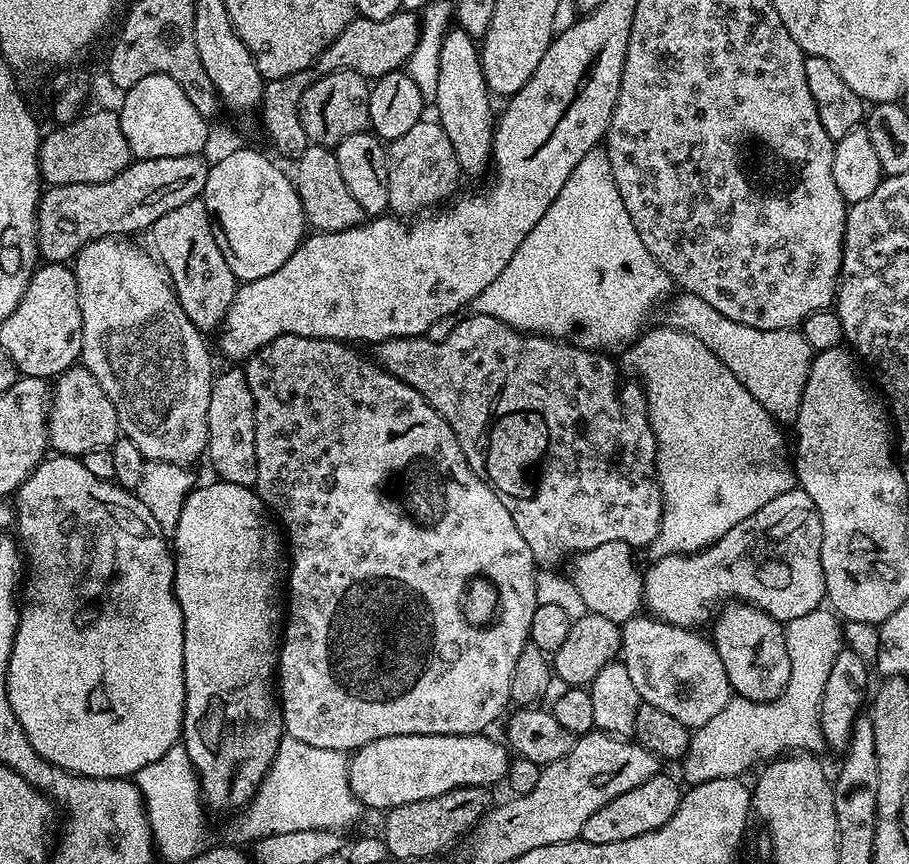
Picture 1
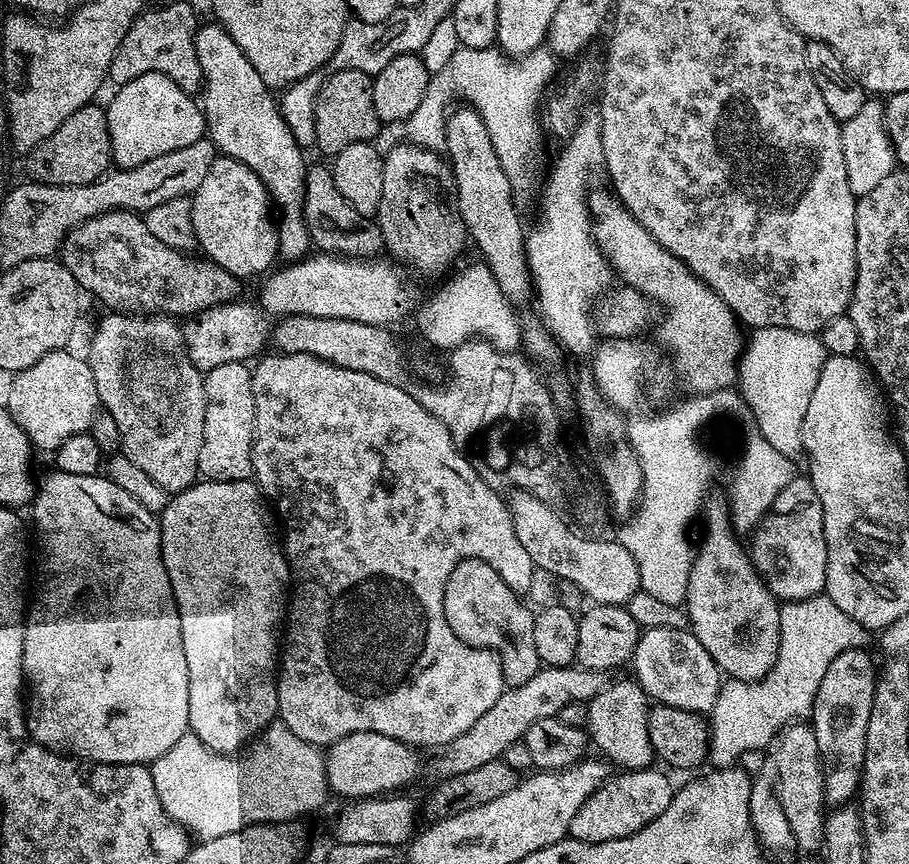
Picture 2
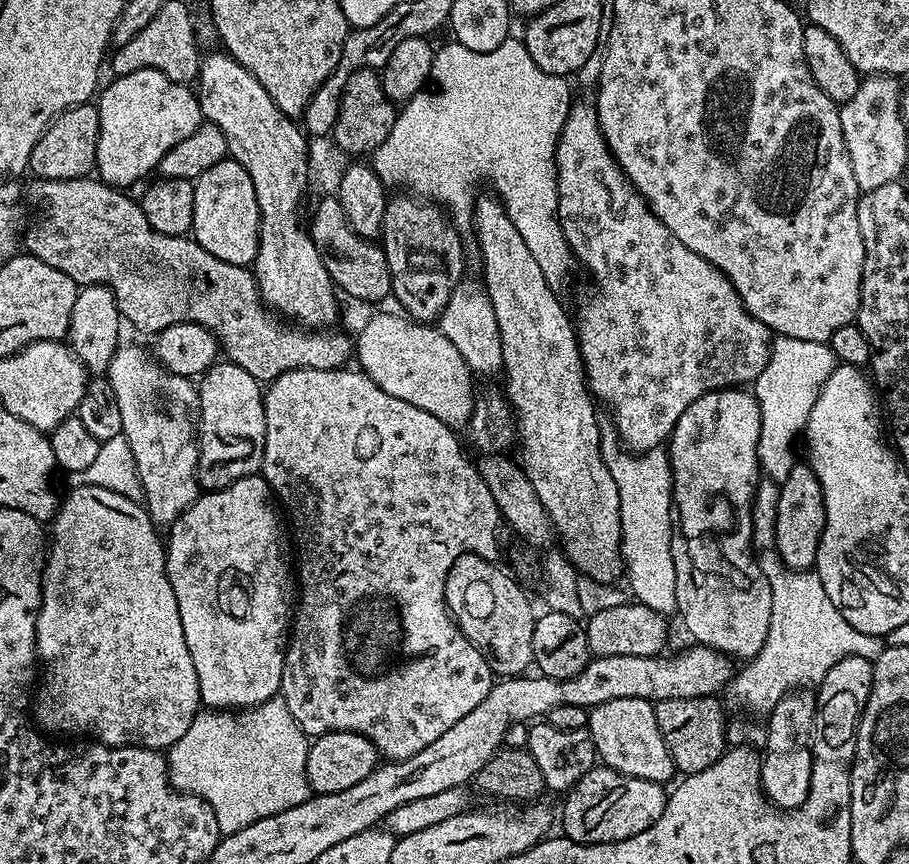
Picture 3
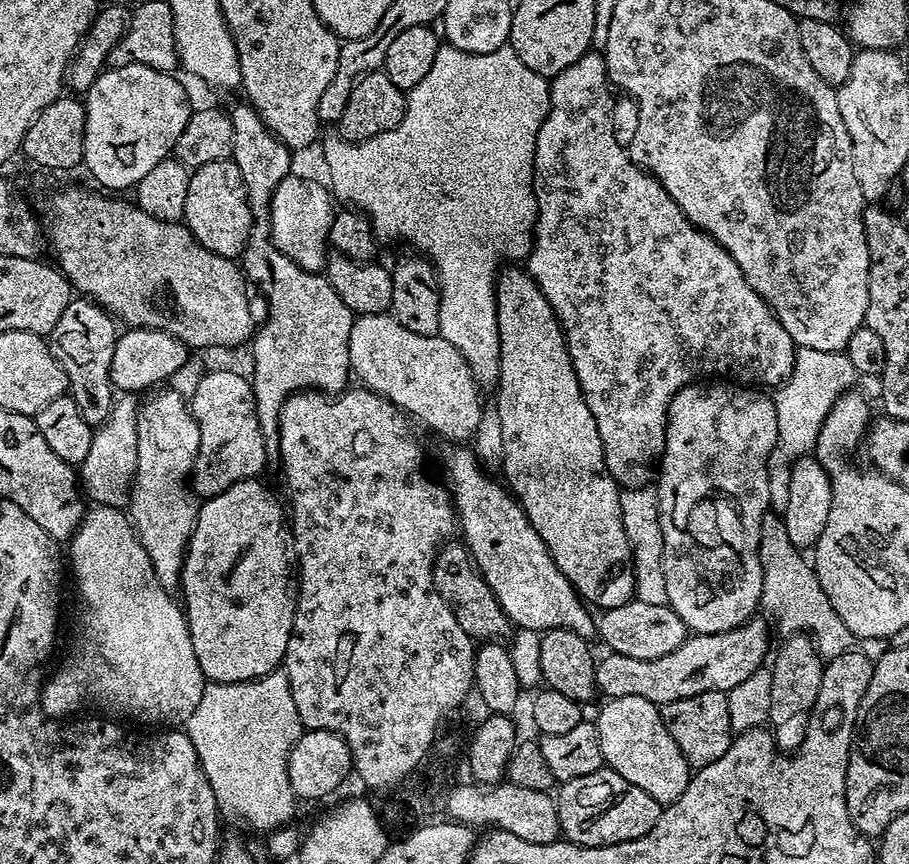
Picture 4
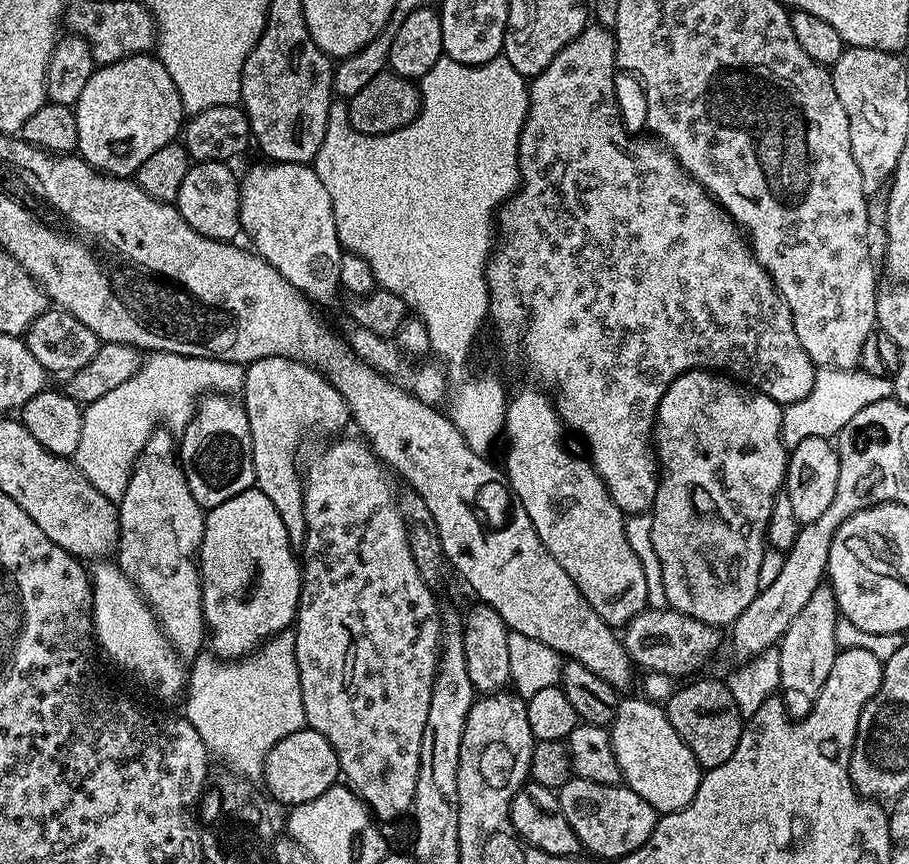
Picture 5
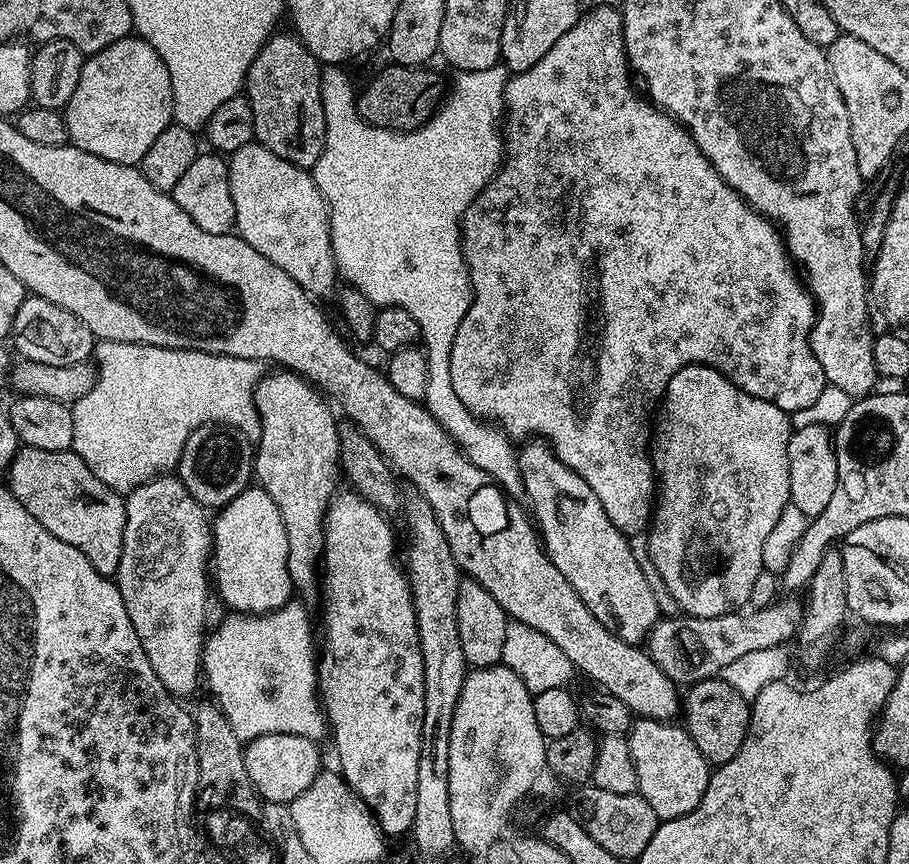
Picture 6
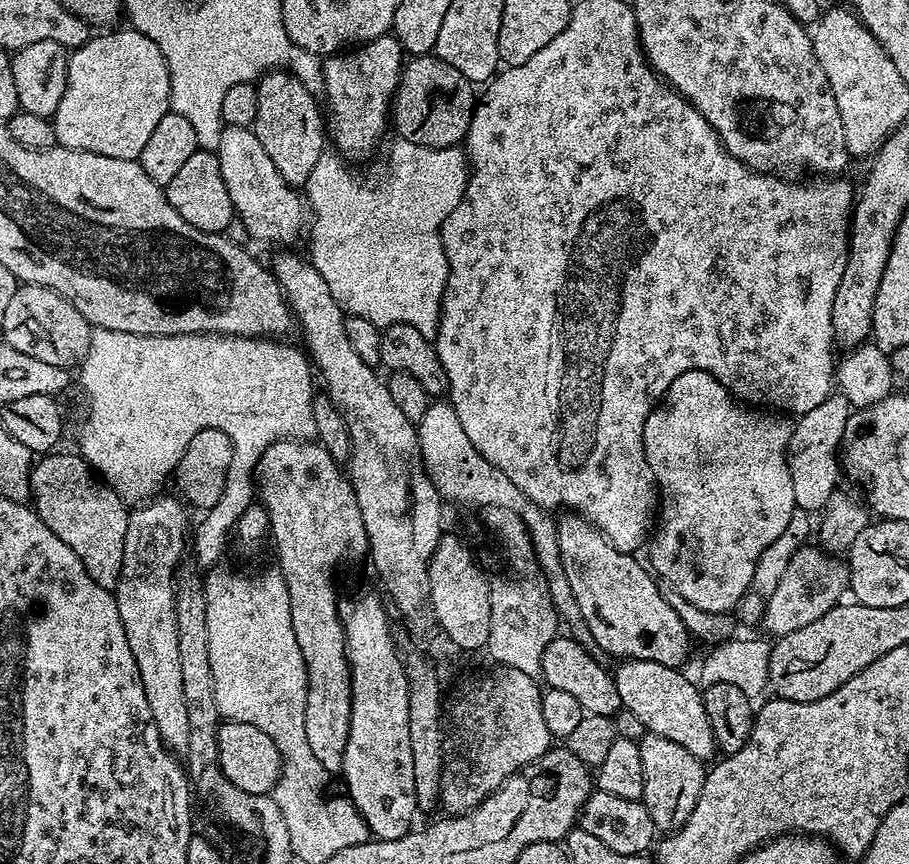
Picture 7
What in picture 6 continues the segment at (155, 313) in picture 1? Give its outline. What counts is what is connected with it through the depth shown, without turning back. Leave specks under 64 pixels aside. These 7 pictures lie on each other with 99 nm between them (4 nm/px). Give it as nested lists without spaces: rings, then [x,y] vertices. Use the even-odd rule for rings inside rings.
[[[165,474],[163,476],[157,476],[155,480],[147,480],[142,486],[138,486],[133,492],[127,493],[126,496],[126,530],[124,531],[124,541],[122,542],[122,558],[118,562],[118,570],[115,574],[116,585],[120,588],[122,594],[122,602],[126,602],[126,614],[130,614],[130,622],[134,622],[134,630],[138,634],[138,642],[142,642],[142,650],[146,654],[146,658],[150,658],[150,666],[154,666],[154,674],[158,674],[158,678],[162,682],[162,686],[166,686],[166,690],[171,696],[177,698],[185,698],[196,688],[196,683],[201,683],[202,680],[202,657],[204,654],[204,641],[206,639],[206,628],[204,632],[204,615],[208,612],[208,588],[210,592],[210,553],[212,551],[212,526],[210,523],[209,513],[202,505],[194,499],[190,494],[190,490],[186,490],[184,483],[180,481],[175,475]]]

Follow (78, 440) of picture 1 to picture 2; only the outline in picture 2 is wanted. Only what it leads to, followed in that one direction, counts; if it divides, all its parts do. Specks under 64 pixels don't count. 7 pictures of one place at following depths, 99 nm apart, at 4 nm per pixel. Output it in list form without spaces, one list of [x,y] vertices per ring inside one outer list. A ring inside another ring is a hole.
[[[72,350],[48,352],[34,366],[15,373],[11,380],[6,401],[8,413],[31,440],[33,449],[41,448],[48,454],[63,446],[66,438],[89,431],[102,408],[87,359],[75,356]]]

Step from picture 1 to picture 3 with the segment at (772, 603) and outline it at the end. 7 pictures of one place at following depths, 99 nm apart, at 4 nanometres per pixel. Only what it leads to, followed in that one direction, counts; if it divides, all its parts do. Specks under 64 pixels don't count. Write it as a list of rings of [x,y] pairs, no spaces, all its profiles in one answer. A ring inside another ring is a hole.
[[[797,462],[790,470],[790,478],[786,478],[780,485],[778,514],[776,515],[776,552],[788,568],[811,569],[815,565],[823,533],[824,495],[822,486],[807,463]]]

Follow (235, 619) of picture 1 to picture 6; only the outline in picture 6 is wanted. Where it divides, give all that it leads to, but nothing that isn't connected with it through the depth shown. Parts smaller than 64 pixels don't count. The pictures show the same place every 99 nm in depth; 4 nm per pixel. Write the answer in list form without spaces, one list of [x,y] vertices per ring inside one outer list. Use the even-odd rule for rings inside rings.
[[[249,486],[215,513],[211,521],[212,551],[210,576],[224,604],[236,614],[276,612],[293,599],[294,589],[288,569],[288,539],[274,506],[274,498],[259,486]]]

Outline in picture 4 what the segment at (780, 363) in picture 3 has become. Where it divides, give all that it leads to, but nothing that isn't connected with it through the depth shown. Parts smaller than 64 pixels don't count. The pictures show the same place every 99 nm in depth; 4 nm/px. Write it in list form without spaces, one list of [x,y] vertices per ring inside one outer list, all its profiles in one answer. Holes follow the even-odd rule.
[[[797,347],[792,373],[774,392],[778,438],[768,459],[770,508],[773,513],[782,514],[786,510],[786,502],[790,502],[790,474],[793,466],[815,449],[822,422],[826,422],[826,414],[830,414],[838,397],[855,385],[852,384],[855,380],[858,380],[858,373],[854,370],[847,351],[831,352]]]

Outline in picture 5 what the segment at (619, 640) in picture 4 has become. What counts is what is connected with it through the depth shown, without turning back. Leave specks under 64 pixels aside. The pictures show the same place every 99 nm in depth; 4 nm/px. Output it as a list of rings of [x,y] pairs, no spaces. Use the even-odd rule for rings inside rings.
[[[645,608],[644,611],[625,624],[622,629],[622,639],[624,649],[628,651],[628,659],[632,661],[637,669],[644,668],[648,672],[661,672],[663,676],[673,678],[691,677],[716,651],[720,648],[720,632],[719,627],[707,624],[706,622],[698,622],[694,618],[690,618],[686,614],[677,612],[674,608]]]

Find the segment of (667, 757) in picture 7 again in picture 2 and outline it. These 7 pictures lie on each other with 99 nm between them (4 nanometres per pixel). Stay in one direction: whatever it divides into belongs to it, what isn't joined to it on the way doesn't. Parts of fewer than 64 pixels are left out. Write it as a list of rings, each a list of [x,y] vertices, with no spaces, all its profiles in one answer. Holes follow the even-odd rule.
[[[635,679],[605,683],[604,689],[587,701],[587,705],[586,731],[594,748],[600,751],[597,753],[603,754],[613,765],[621,764],[619,767],[624,770],[646,768],[653,763],[654,753],[648,729],[650,699]]]

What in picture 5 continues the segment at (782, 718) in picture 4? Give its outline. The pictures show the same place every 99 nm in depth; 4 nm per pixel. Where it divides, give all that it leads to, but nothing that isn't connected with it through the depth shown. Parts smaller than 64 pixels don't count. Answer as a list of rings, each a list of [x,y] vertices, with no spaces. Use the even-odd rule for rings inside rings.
[[[825,582],[810,594],[806,606],[798,613],[798,618],[790,622],[780,639],[779,669],[781,680],[779,691],[782,693],[784,705],[788,708],[788,715],[793,718],[805,716],[818,698],[822,686],[826,686],[826,677],[830,674],[830,666],[834,666],[838,645],[836,642],[836,622],[838,609],[832,585]]]

